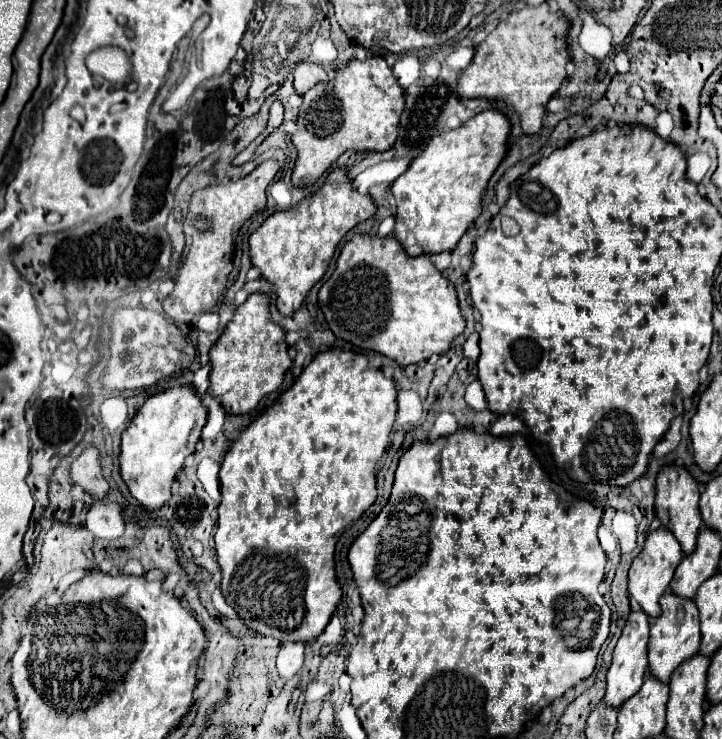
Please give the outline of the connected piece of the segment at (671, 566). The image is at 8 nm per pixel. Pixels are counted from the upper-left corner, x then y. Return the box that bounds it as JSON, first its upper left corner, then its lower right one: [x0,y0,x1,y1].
[629,526,683,618]

